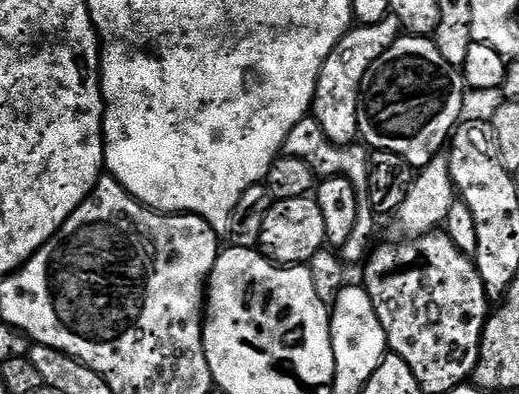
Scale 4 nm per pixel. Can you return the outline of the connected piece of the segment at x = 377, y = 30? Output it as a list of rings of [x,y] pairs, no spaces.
[[[392,16],[381,19],[381,23],[376,25],[356,24],[348,29],[337,47],[333,47],[329,59],[325,59],[325,67],[321,67],[321,75],[317,79],[313,116],[317,123],[321,123],[321,131],[325,131],[333,143],[356,144],[359,137],[359,99],[365,75],[400,36],[399,21]]]

